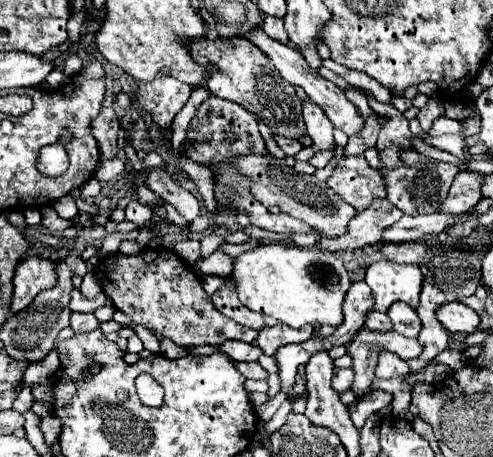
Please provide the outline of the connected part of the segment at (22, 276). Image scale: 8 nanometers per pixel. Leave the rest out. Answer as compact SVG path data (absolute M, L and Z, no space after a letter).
M29 255L17 265L17 271L15 271L15 277L13 277L13 285L15 285L13 303L11 303L13 315L17 311L25 309L39 291L51 289L51 287L57 285L55 263L57 261L47 259L47 257Z

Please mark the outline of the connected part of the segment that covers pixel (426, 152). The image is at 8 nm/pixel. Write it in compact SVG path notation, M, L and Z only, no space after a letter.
M415 136L412 137L412 142L414 147L420 154L432 158L434 160L441 160L444 162L456 164L459 166L461 171L467 170L467 168L463 165L460 159L458 159L456 156L446 151L442 151L436 147L429 146L428 144L420 141L420 139Z

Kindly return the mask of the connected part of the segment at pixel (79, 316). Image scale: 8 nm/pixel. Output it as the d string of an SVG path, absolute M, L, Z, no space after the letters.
M73 313L71 315L71 329L75 333L89 333L99 327L99 321L93 313Z

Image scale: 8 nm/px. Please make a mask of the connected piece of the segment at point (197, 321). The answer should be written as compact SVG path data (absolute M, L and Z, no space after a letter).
M163 247L145 249L143 253L131 257L121 253L109 255L97 265L95 275L99 275L103 291L113 305L123 311L133 325L143 325L161 337L173 339L185 349L197 345L221 345L227 339L253 343L259 335L255 329L241 327L221 315L213 307L211 297L203 291L201 279L197 279L191 265L177 253Z

